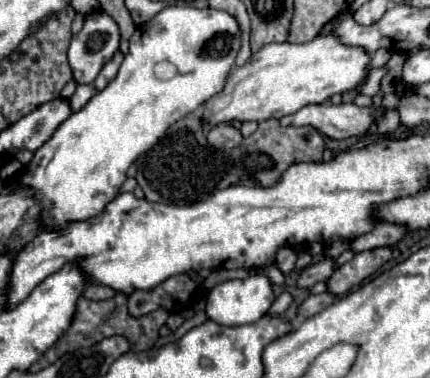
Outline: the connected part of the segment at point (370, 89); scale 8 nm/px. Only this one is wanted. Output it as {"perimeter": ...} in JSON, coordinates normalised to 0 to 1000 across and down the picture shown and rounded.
{"perimeter":[[[900,175],[863,180],[858,206],[853,206],[853,217],[844,222],[840,243],[844,243],[844,249],[853,249],[853,254],[877,254],[877,249],[886,243],[886,212],[891,212],[891,201],[895,201],[895,196],[900,196]]]}

